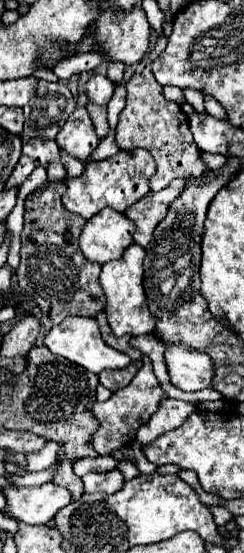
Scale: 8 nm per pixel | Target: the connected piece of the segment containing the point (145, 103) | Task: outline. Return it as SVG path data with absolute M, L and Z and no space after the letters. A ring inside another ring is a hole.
M161 34L157 38L155 48L139 62L133 78L125 84L127 90L126 105L123 112L119 114L119 122L115 128L115 142L119 144L121 150L129 148L147 148L155 162L157 162L157 172L149 178L149 188L151 190L161 190L165 188L173 178L187 178L187 176L201 176L207 170L207 164L201 160L201 150L197 148L189 124L187 124L187 114L181 110L179 104L165 100L161 94L161 85L157 80L153 80L151 74L151 62L157 58L159 52L167 46L167 36Z

